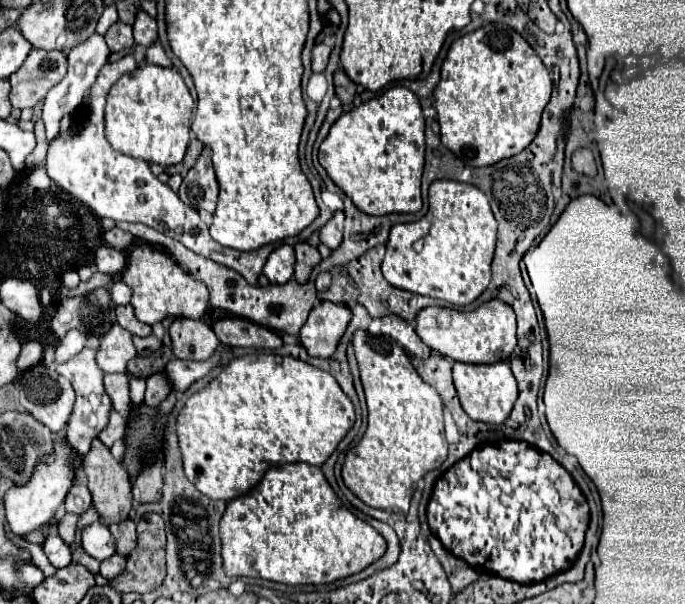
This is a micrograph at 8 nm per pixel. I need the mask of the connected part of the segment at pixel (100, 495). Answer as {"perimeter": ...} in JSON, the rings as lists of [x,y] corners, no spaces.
{"perimeter":[[[98,438],[92,442],[90,452],[84,456],[82,470],[88,476],[88,490],[92,492],[92,504],[98,510],[102,524],[108,526],[112,522],[126,520],[132,508],[132,484],[130,484],[128,472],[122,468],[120,460],[116,460]]]}

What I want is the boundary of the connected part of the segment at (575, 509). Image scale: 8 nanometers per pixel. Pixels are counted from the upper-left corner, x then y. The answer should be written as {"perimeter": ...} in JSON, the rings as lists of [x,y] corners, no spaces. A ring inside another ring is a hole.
{"perimeter":[[[520,440],[478,446],[464,460],[446,470],[434,484],[426,516],[432,534],[436,534],[450,554],[468,562],[476,572],[494,574],[520,584],[536,584],[568,570],[582,550],[590,520],[588,502],[574,478],[552,456]]]}

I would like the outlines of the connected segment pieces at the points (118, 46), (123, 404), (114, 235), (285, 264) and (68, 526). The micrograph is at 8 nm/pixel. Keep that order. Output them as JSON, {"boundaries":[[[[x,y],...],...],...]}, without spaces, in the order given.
{"boundaries":[[[[116,22],[110,26],[110,30],[106,32],[106,44],[110,48],[110,52],[120,52],[120,50],[128,50],[134,46],[134,38],[132,38],[132,28],[128,24]]],[[[106,374],[104,376],[104,388],[106,388],[106,394],[110,396],[116,412],[124,412],[130,408],[128,378],[124,374]]],[[[110,228],[110,230],[104,230],[104,240],[112,246],[112,248],[118,248],[118,250],[126,250],[126,246],[132,244],[132,234],[120,230],[120,228]]],[[[288,244],[278,246],[264,264],[264,276],[272,284],[286,284],[294,274],[294,248]]],[[[64,514],[64,518],[58,520],[58,534],[60,534],[60,538],[62,538],[68,546],[72,546],[72,542],[74,542],[76,522],[78,522],[78,516],[76,516],[76,514]]]]}

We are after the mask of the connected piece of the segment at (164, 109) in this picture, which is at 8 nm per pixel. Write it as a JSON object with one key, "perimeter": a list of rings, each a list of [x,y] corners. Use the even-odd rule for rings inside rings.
{"perimeter":[[[144,64],[120,76],[106,102],[106,138],[110,146],[150,164],[170,166],[184,158],[194,100],[182,76],[174,68]]]}

